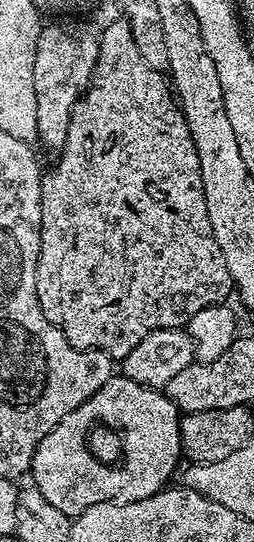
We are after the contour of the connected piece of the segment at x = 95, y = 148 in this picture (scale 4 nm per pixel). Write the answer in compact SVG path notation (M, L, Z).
M129 19L122 22L107 23L101 29L98 46L98 65L94 68L94 77L90 87L82 93L74 116L70 119L68 138L61 149L62 157L51 172L47 171L42 178L42 238L38 255L36 290L38 301L52 326L61 328L64 338L72 346L83 350L107 352L112 358L121 358L148 334L161 328L182 328L189 325L190 319L200 310L213 304L229 301L234 288L234 280L228 270L228 262L224 262L224 254L216 240L212 222L208 216L208 202L204 192L200 158L196 154L196 146L192 142L192 134L188 130L188 122L168 83L161 71L153 69L140 54L135 29Z

